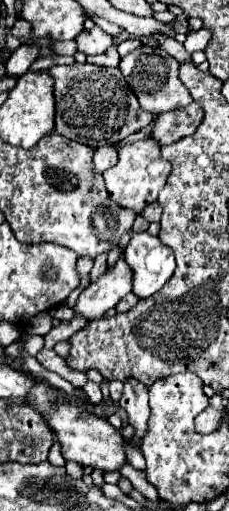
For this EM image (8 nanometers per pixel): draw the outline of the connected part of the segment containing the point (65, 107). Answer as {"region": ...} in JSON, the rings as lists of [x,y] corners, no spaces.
{"region":[[[89,63],[55,65],[49,69],[49,75],[55,81],[55,131],[67,139],[99,149],[101,145],[119,143],[155,119],[155,115],[139,107],[137,97],[117,67],[109,69]]]}

